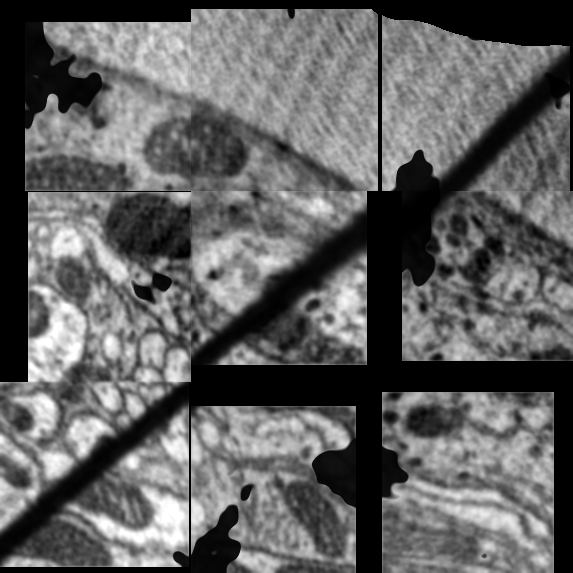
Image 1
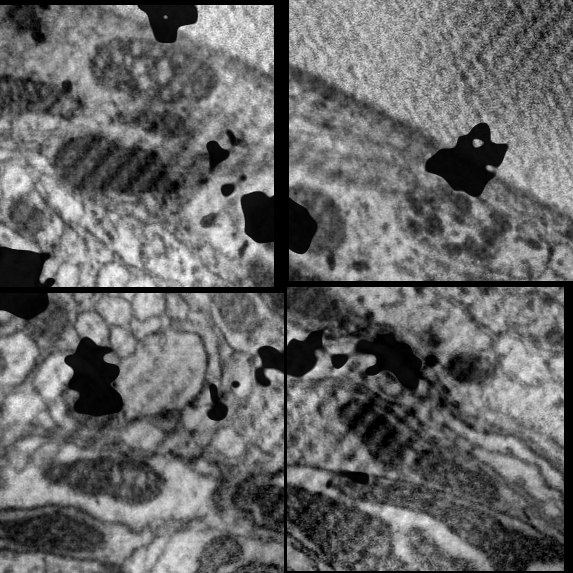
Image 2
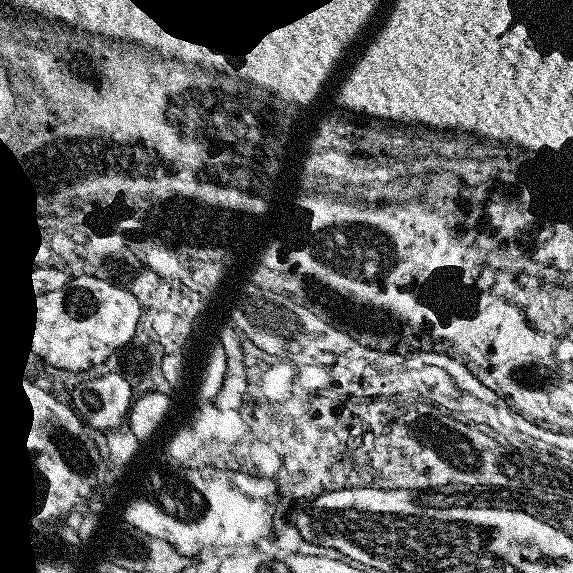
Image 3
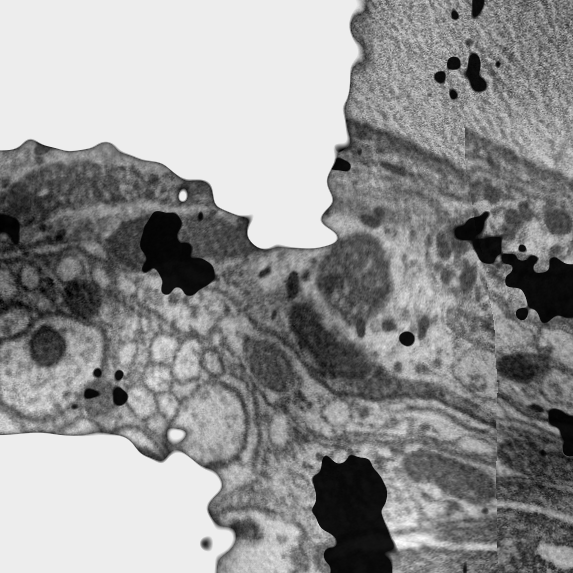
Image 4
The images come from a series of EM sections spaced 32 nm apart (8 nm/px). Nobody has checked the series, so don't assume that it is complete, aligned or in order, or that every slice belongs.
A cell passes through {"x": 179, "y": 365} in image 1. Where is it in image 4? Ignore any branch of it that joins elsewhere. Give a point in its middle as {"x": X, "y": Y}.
{"x": 188, "y": 365}

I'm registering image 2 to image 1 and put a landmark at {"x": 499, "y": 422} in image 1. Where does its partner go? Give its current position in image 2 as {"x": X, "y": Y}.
{"x": 528, "y": 373}

